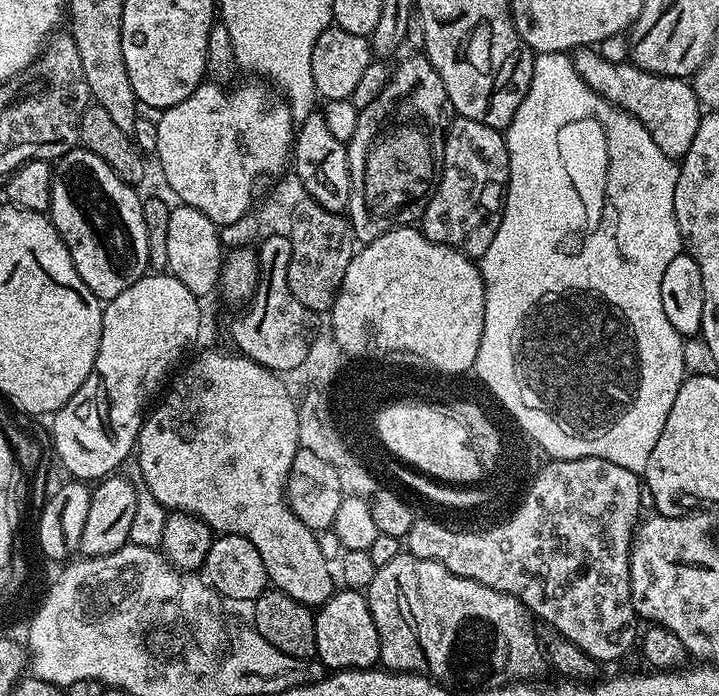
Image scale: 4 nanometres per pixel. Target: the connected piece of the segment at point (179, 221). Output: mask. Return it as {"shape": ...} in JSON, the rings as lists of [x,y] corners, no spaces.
{"shape":[[[177,203],[170,211],[170,227],[166,230],[166,262],[167,271],[190,294],[204,298],[207,292],[215,293],[220,283],[220,268],[224,265],[225,249],[220,242],[220,228],[202,210],[194,210],[194,206]]]}

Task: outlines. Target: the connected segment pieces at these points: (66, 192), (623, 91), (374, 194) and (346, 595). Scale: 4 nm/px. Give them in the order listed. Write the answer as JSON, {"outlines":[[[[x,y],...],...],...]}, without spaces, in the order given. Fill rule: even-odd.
{"outlines":[[[[77,146],[66,155],[55,161],[52,173],[52,207],[50,219],[58,230],[70,258],[74,262],[74,270],[78,270],[78,278],[90,286],[90,290],[101,302],[114,299],[126,286],[134,286],[149,271],[148,247],[146,246],[146,218],[142,196],[131,184],[122,182],[98,154]]],[[[585,46],[571,53],[572,64],[578,74],[592,89],[605,100],[623,108],[632,116],[636,116],[650,130],[650,134],[666,155],[682,158],[686,150],[690,150],[690,142],[694,142],[694,134],[698,134],[702,105],[696,92],[687,79],[679,76],[659,76],[639,68],[637,64],[625,62],[615,64],[602,58],[595,47]]],[[[408,55],[412,56],[391,69],[388,85],[380,96],[359,109],[354,138],[346,141],[352,179],[346,212],[352,222],[352,235],[361,245],[392,228],[415,225],[440,183],[444,138],[450,123],[446,86],[426,55]]],[[[345,587],[343,591],[333,591],[330,599],[319,605],[315,613],[315,659],[328,670],[376,668],[380,664],[378,629],[370,614],[367,595],[363,591],[350,587]]]]}

